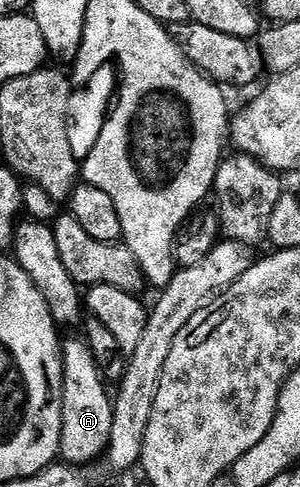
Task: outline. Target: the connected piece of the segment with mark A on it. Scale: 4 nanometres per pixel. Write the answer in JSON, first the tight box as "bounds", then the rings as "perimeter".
{"bounds":[59,337,113,468],"perimeter":[[[66,337],[62,341],[61,363],[63,364],[63,388],[61,389],[61,431],[59,432],[61,453],[59,458],[62,463],[85,468],[88,467],[88,462],[93,462],[96,458],[98,461],[109,449],[111,424],[113,423],[113,398],[111,397],[110,387],[105,379],[101,377],[95,356],[84,337]]]}

